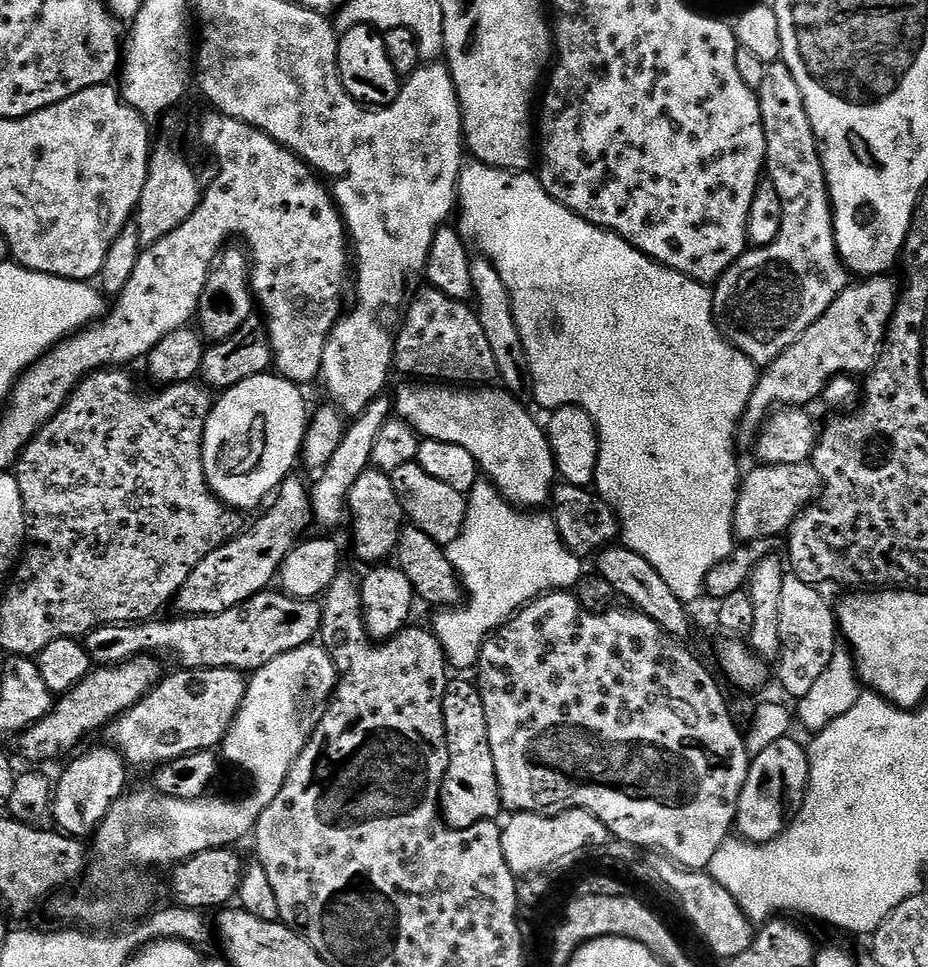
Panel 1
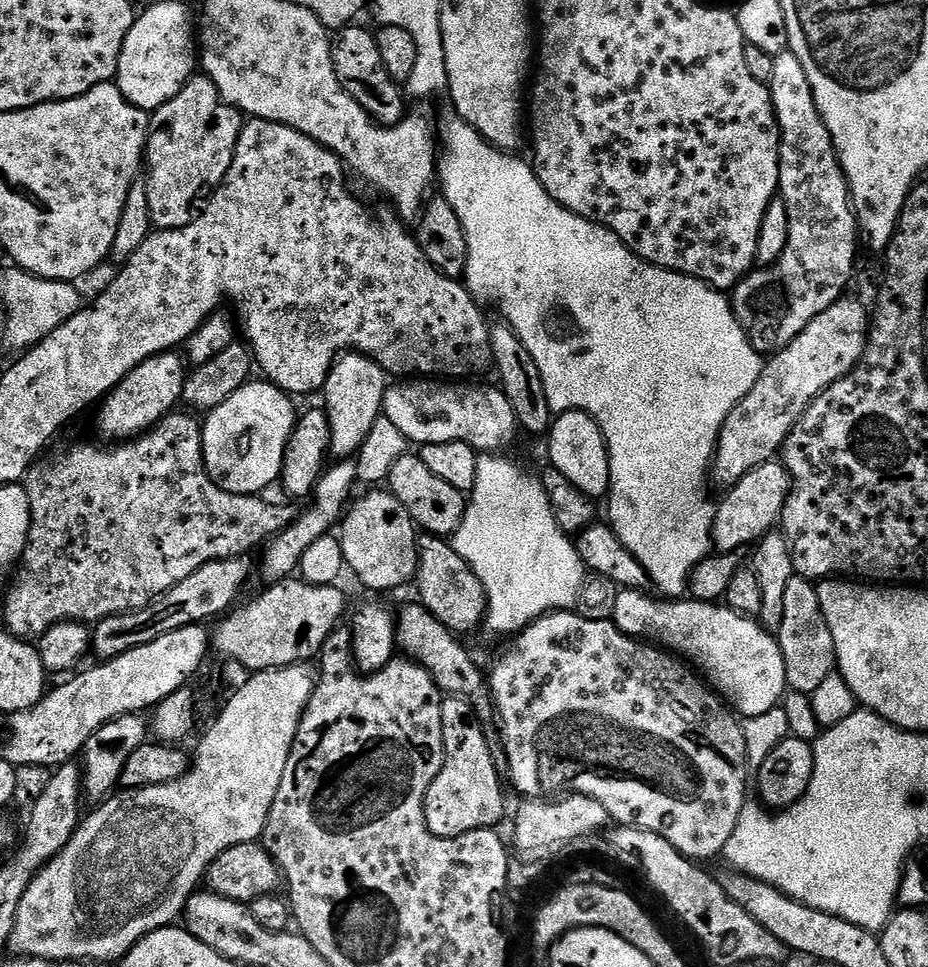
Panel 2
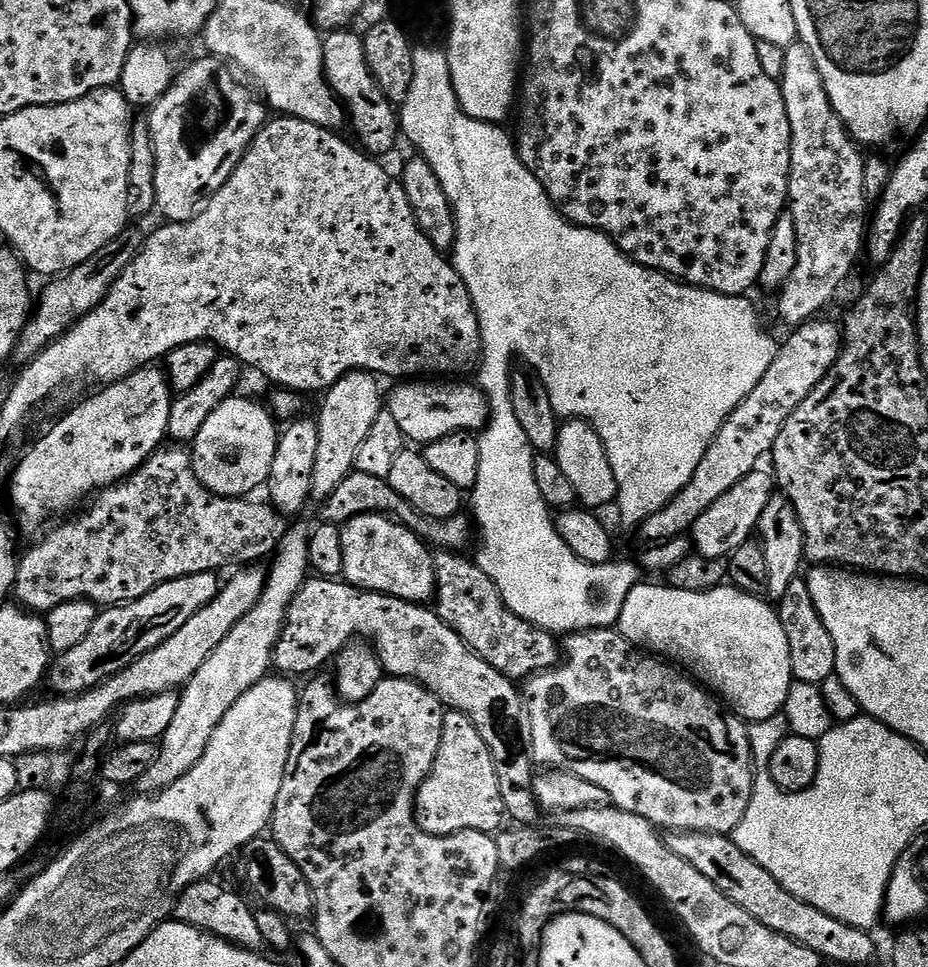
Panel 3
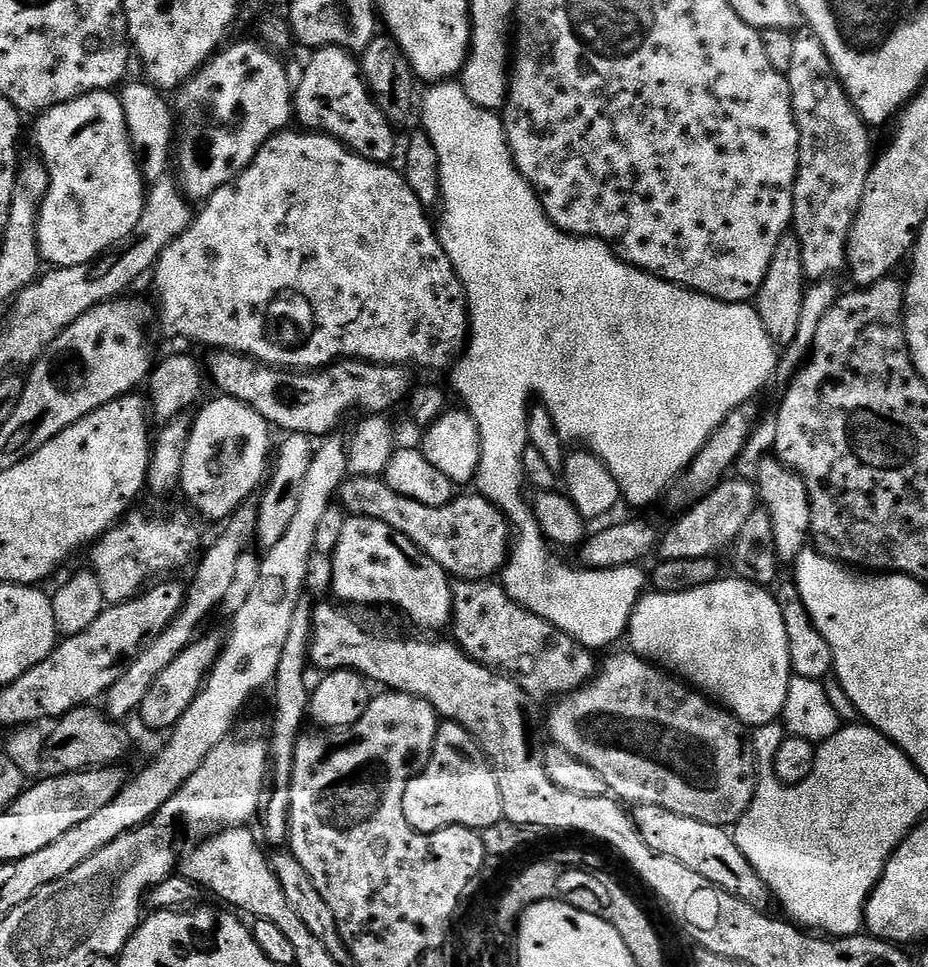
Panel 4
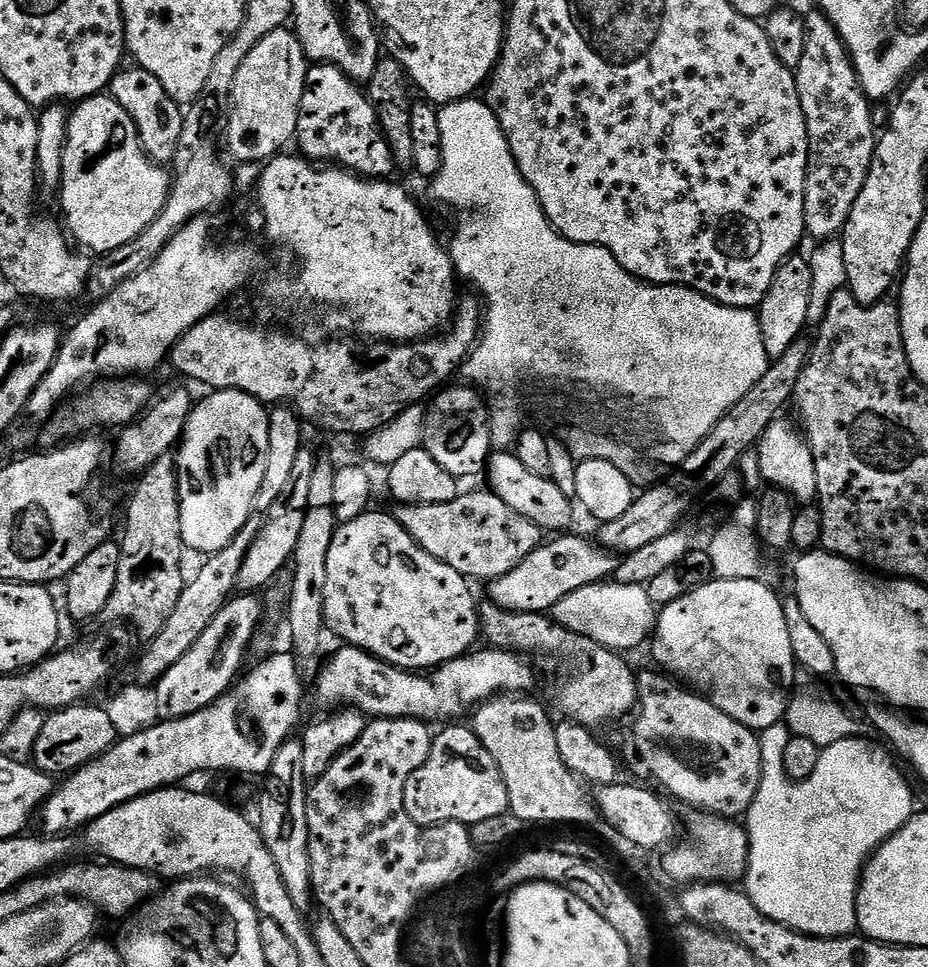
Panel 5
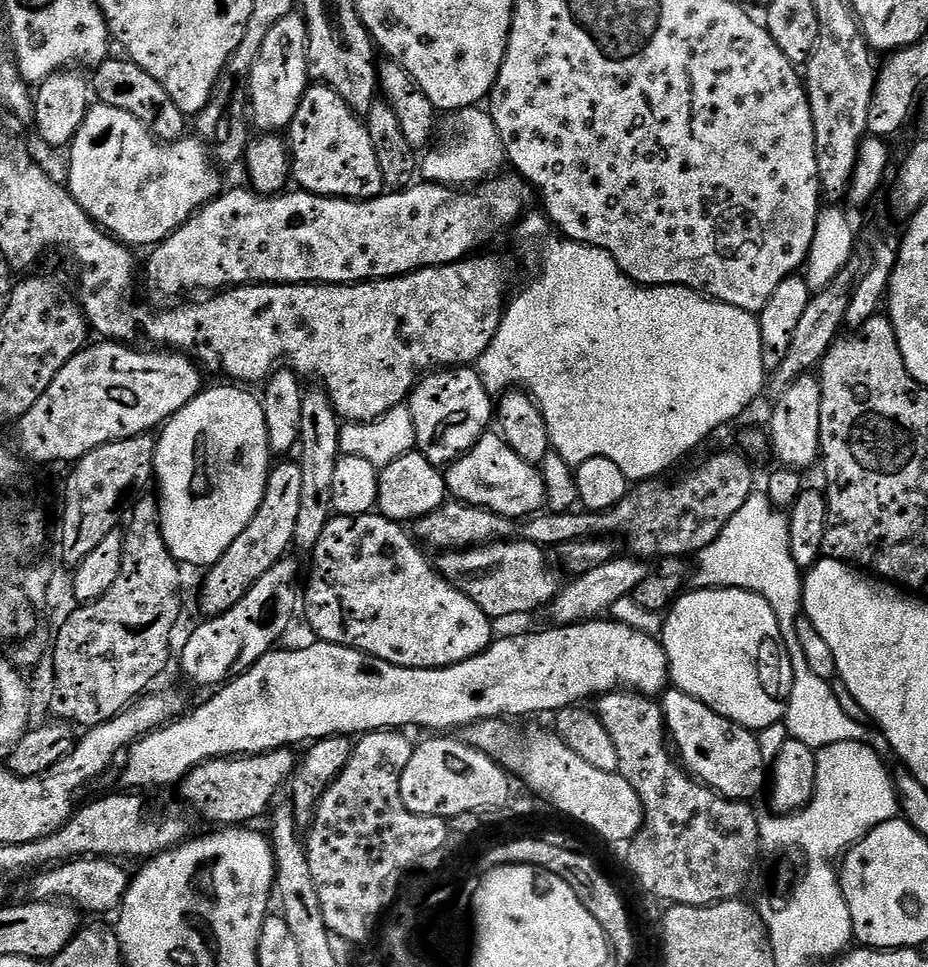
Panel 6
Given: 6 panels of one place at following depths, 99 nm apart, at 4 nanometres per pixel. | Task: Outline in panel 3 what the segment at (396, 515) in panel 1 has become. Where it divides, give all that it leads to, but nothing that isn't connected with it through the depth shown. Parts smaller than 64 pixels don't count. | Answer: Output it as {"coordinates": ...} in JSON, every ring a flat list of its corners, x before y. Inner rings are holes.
{"coordinates":[[379,514,359,516,343,525,340,537,344,563,342,576,347,583,403,600,428,602,433,599,436,590,433,553,429,545,406,525]]}

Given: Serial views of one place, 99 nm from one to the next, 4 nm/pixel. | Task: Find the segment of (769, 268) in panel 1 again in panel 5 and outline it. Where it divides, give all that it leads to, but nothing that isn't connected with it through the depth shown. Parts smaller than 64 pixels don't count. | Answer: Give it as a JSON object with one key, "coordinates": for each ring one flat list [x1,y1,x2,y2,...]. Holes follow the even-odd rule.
{"coordinates":[[812,10,812,13,807,13,806,23,808,26,808,34,806,36,806,50,802,54,802,62,800,63,800,67,795,69,796,74,796,85,798,86,798,98,802,102,802,114,806,118,806,130,808,131,808,173,806,174,806,232,809,237,813,236,813,241,823,242,825,240,831,240,833,238,839,237,841,233,844,231,844,227,846,226,846,222,850,218,850,210,854,210,854,202,858,199,858,194,862,190,862,186,866,182,866,174,870,170,870,162,874,158,874,150,876,149,876,141,878,139,877,133,874,131,872,133,872,108,873,105,870,103,868,95,864,92,863,85,860,84,860,78,856,73,856,68,852,64,852,55,848,53,848,47,842,42,842,38,838,34,838,30,830,21,828,21,828,17,824,15,823,12,819,10]]}

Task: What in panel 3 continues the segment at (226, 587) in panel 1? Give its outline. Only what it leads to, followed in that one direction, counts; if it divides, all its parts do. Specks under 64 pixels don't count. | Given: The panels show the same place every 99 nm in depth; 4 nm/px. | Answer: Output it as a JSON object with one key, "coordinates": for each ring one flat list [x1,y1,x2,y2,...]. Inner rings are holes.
{"coordinates":[[215,572,186,574,186,578,174,578,174,582,162,582,150,594,131,600,129,604,108,606,97,615,90,634,73,649,59,653,51,661,46,673,46,684,53,688,57,697,83,696,92,688,106,683,130,666,142,654,154,650,166,638,170,638,193,614,198,614,220,592,221,577]]}

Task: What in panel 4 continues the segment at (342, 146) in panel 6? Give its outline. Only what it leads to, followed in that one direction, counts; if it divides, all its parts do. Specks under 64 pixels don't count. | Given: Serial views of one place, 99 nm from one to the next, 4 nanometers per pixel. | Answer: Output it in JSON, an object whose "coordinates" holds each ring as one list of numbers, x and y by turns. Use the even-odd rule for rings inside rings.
{"coordinates":[[326,46,311,53,300,80,294,84,294,116,299,127,341,140,350,151,375,164,388,164,396,152,397,129,376,105,360,70,360,61,344,48]]}

